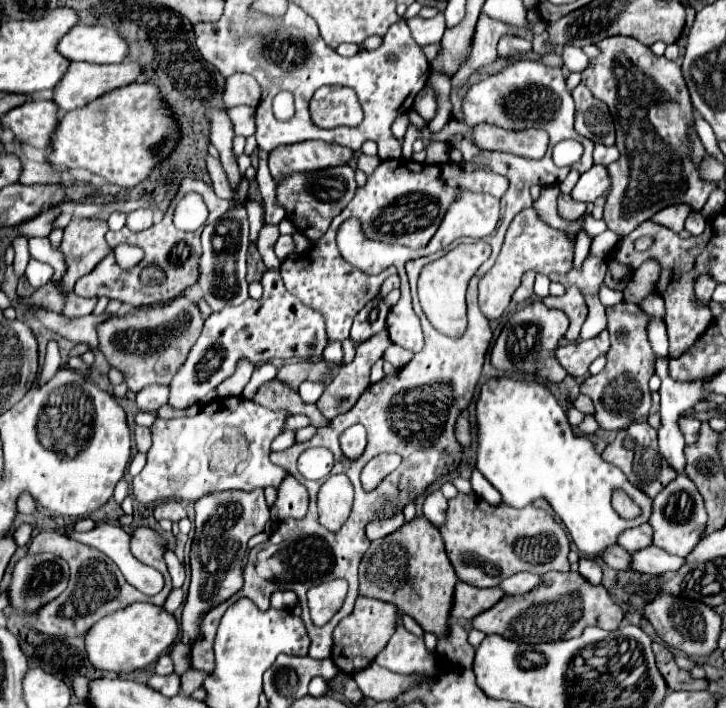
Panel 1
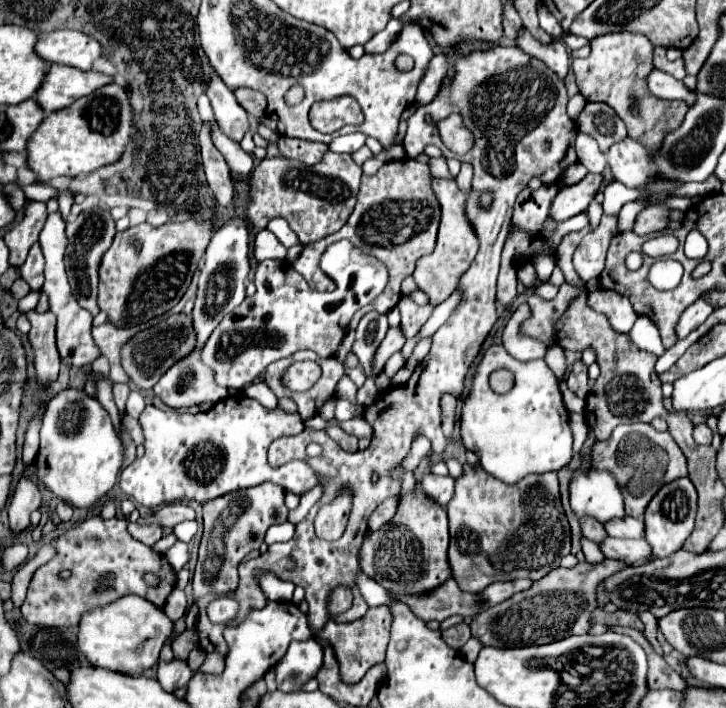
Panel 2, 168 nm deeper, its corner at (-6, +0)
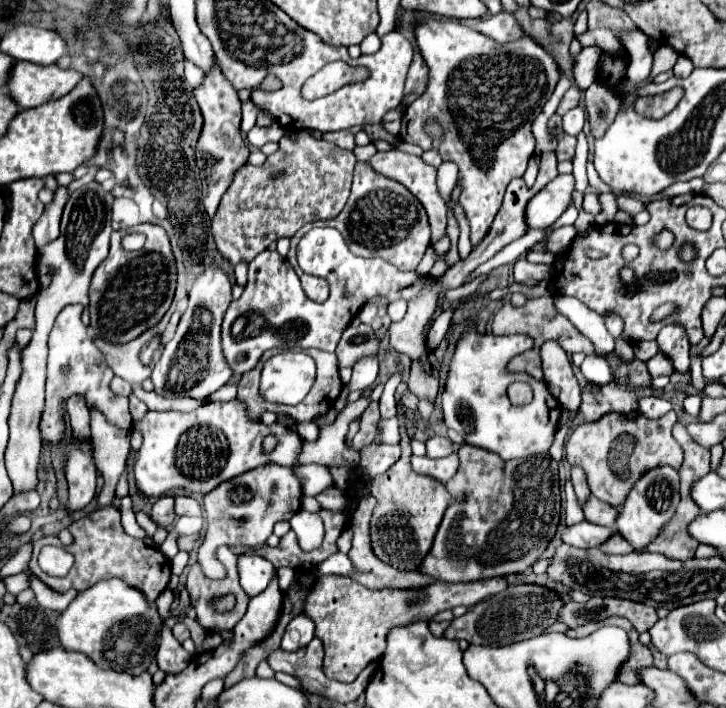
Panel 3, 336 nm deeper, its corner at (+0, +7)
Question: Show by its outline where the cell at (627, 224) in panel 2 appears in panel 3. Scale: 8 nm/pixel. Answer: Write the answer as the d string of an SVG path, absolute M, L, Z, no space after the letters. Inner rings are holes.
M608 192L608 194L600 194L600 204L602 204L602 212L596 216L596 224L606 224L614 220L614 214L618 212L618 202L616 202L616 194Z

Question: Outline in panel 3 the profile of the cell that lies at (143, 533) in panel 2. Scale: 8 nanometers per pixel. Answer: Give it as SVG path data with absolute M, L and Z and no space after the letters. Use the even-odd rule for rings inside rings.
M162 496L154 502L152 506L152 512L150 512L150 518L154 520L154 524L162 530L168 530L174 520L176 520L176 514L174 514L174 504L172 504L172 496Z

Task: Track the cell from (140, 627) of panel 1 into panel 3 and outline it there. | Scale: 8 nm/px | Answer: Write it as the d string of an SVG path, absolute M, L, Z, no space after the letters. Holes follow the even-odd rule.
M118 578L96 582L92 588L80 592L70 606L58 616L58 636L66 650L82 652L100 668L142 674L156 658L160 644L162 618L156 604L144 600L142 592L130 588Z

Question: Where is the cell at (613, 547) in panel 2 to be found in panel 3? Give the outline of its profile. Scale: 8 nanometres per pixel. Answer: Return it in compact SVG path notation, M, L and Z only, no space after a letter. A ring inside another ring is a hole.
M588 520L576 524L576 526L570 526L562 532L562 540L564 544L570 544L570 546L576 546L576 548L592 548L592 546L600 546L604 544L608 538L612 538L616 532L612 528L606 528L606 526L596 526L596 524L590 524Z

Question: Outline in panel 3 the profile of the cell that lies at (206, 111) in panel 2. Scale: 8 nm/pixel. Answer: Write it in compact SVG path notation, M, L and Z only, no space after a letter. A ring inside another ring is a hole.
M186 60L186 80L192 88L198 88L198 84L202 84L204 80L204 74L200 72L200 68L196 68L192 62Z

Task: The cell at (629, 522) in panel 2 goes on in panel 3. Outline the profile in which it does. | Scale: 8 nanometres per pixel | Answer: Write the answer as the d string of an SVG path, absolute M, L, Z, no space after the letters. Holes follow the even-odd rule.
M594 496L588 498L588 502L584 504L584 516L588 522L592 524L600 524L600 526L608 526L612 528L618 520L618 510L610 504L604 504L602 500L596 500Z

